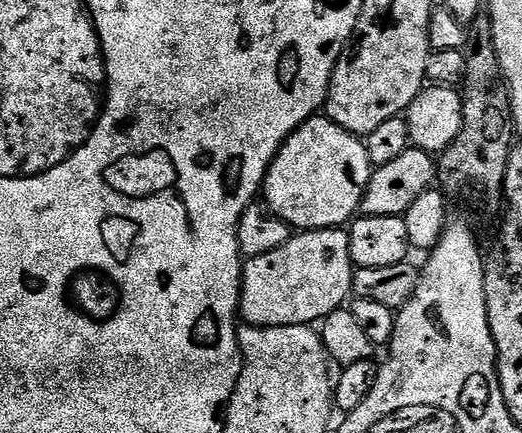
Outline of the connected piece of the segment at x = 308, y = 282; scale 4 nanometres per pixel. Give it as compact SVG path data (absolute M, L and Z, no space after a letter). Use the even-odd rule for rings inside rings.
M346 229L305 230L296 233L285 244L281 244L281 248L273 248L273 252L265 252L244 261L243 295L239 298L242 321L249 326L309 326L322 323L334 310L344 309L345 303L352 297L351 281L355 271Z

